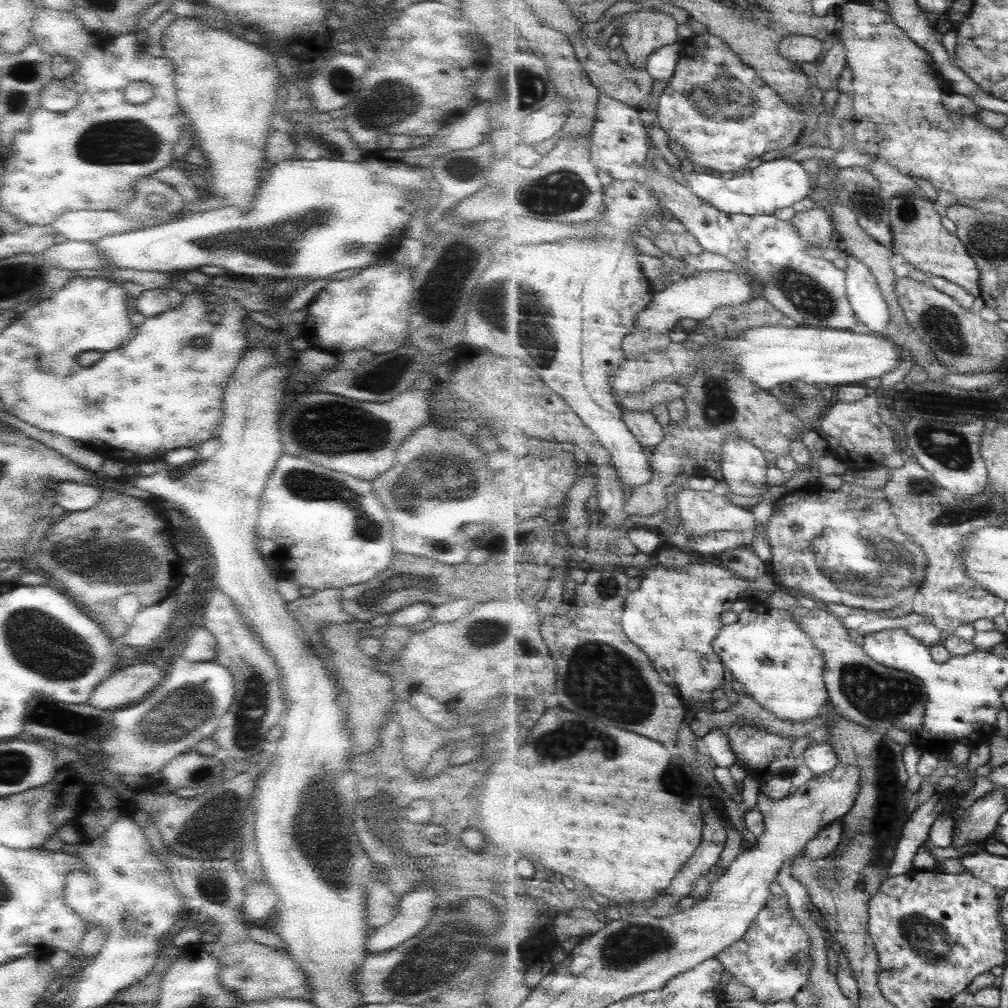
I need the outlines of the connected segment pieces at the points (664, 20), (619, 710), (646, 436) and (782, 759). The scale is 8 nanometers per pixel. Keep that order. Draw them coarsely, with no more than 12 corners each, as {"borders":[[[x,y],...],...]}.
{"borders":[[[654,10],[627,14],[621,48],[634,70],[681,43],[677,22]],[[629,576],[542,618],[551,702],[667,746],[688,709],[625,634]],[[624,411],[624,421],[650,452],[664,439],[651,412]],[[737,724],[737,761],[759,784],[805,769],[797,738]]]}

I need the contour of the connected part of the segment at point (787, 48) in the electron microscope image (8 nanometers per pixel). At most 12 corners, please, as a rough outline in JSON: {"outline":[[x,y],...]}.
{"outline":[[788,36],[780,42],[783,55],[798,64],[818,62],[823,41]]}

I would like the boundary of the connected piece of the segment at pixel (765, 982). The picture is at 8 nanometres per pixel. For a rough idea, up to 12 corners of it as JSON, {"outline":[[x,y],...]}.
{"outline":[[767,907],[715,958],[765,1004],[812,975],[812,939]]}

